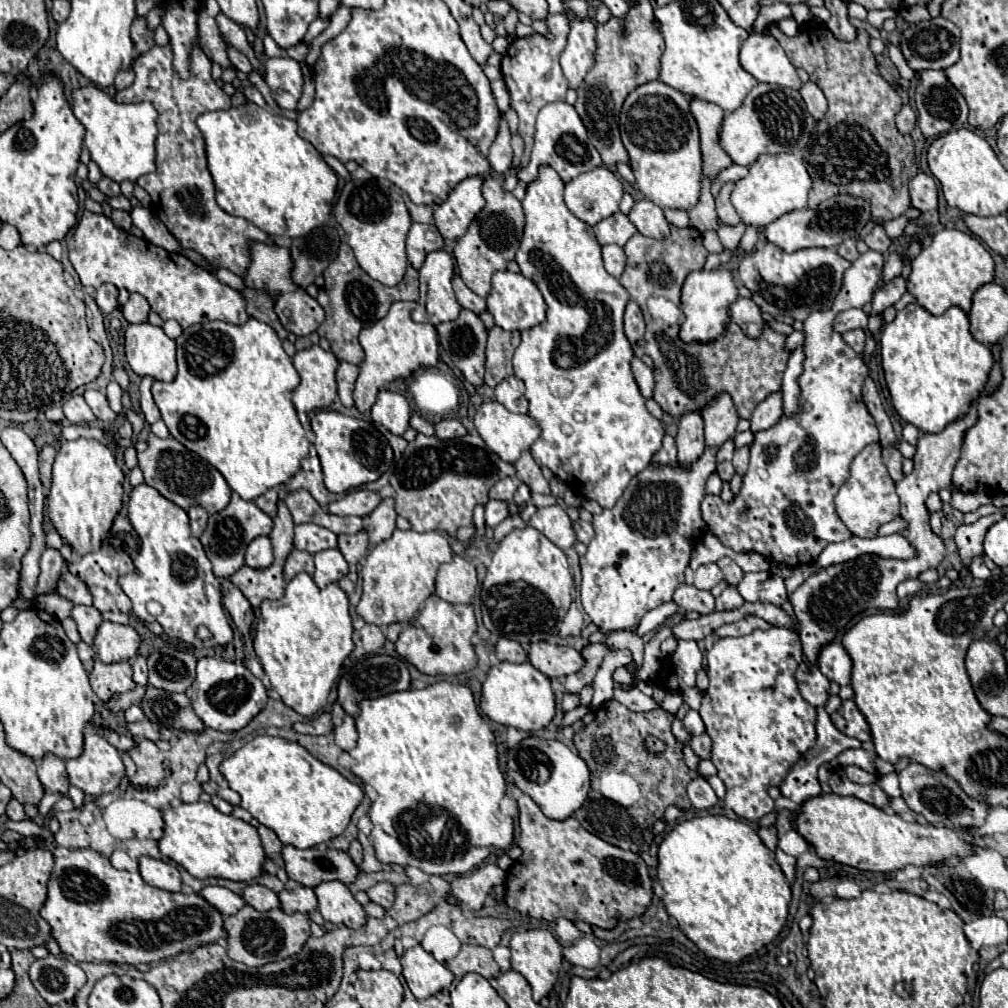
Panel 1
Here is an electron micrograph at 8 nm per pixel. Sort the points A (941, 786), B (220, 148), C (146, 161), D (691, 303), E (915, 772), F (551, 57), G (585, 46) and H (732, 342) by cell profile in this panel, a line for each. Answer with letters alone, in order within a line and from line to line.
A E
B
C
D
F
G
H

